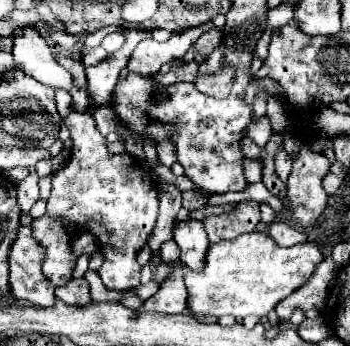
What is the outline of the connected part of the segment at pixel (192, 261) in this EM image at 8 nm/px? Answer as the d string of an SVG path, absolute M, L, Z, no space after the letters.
M197 220L177 222L177 226L173 228L173 240L179 244L181 262L185 262L187 268L195 272L205 268L209 238L207 238L203 222L197 222Z

